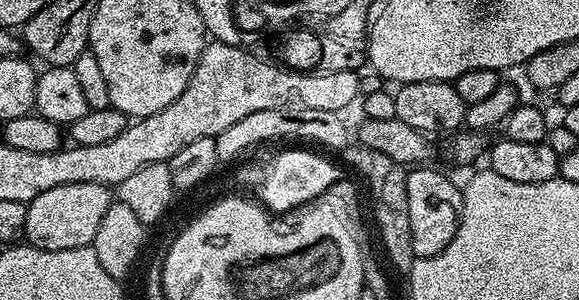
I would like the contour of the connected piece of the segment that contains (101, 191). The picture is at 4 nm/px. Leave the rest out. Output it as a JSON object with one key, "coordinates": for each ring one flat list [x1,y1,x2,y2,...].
{"coordinates":[[66,183,62,187,50,187,50,191,42,191,33,201,27,202,26,227,23,240,35,247,46,251,62,251,83,245,92,245,96,240,98,223,102,223,102,215,106,215,108,206,113,204,114,197,110,194,109,186,98,183]]}

